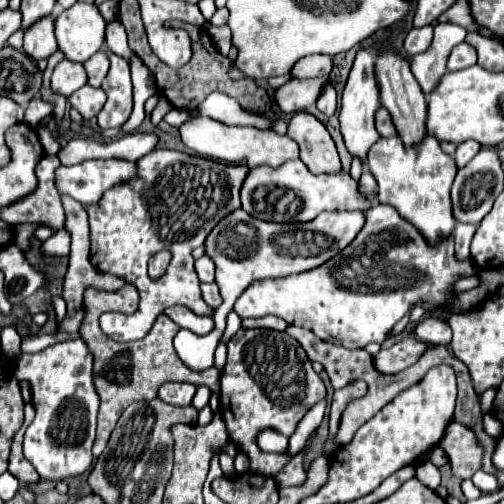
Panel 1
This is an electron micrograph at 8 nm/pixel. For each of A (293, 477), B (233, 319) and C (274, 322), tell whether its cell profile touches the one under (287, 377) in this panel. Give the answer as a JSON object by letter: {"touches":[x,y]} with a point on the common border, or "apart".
{"A":{"touches":[282,467]},"B":{"touches":[233,335]},"C":{"touches":[265,328]}}

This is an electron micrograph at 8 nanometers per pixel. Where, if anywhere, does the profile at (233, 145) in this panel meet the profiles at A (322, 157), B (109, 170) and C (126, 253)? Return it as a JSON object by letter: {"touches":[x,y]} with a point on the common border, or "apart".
{"A":{"touches":[296,143]},"B":"apart","C":{"touches":[218,160]}}

